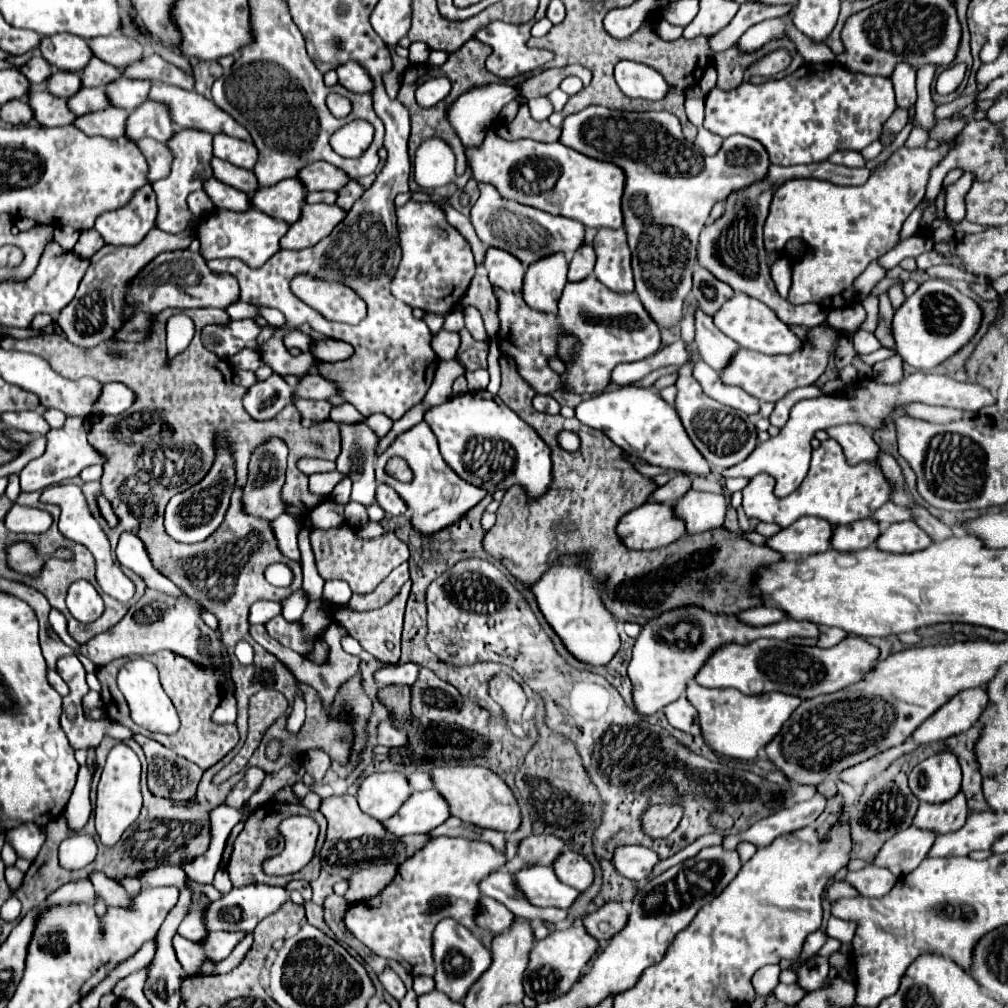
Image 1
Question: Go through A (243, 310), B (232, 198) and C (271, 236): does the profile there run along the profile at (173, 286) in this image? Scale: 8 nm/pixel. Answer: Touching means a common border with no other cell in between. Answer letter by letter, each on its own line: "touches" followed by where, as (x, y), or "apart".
A: touches (232, 303)
B: apart
C: touches (202, 257)

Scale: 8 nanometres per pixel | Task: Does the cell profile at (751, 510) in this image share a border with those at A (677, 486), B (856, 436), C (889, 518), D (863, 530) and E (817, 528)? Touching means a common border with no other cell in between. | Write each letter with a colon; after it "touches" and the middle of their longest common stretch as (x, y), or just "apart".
A: apart
B: touches (846, 457)
C: touches (879, 507)
D: touches (851, 522)
E: touches (812, 516)

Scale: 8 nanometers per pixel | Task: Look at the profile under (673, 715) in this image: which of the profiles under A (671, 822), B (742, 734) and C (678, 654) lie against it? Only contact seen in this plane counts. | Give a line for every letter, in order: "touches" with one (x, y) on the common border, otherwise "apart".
A: apart
B: touches (696, 712)
C: touches (674, 701)

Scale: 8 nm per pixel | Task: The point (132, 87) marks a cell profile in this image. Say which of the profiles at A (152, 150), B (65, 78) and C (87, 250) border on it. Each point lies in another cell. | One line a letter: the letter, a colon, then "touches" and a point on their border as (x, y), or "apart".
A: apart
B: apart
C: apart

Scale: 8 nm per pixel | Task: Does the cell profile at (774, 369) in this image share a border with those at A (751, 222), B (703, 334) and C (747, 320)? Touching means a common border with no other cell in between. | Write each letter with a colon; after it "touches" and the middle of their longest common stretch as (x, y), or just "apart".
A: touches (817, 325)
B: touches (730, 360)
C: touches (772, 354)

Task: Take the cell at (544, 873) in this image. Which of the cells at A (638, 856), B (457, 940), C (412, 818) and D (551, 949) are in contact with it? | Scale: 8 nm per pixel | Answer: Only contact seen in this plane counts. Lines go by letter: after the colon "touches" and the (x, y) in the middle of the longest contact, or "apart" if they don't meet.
A: apart
B: apart
C: apart
D: apart

